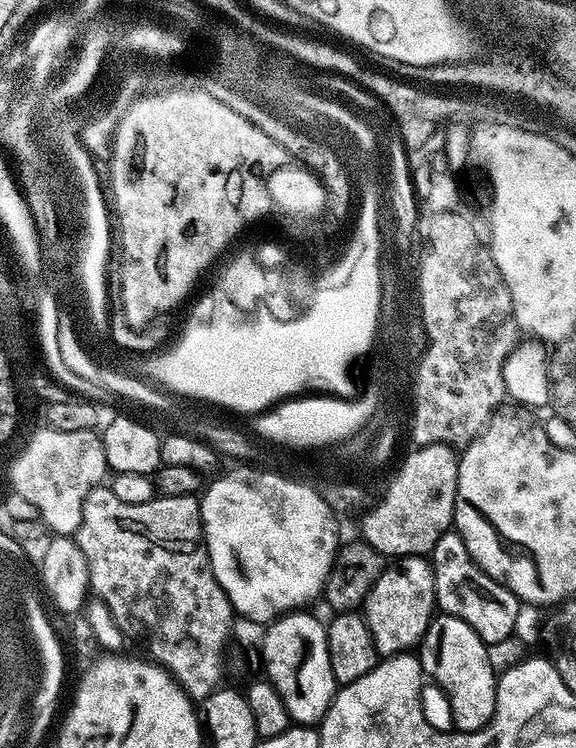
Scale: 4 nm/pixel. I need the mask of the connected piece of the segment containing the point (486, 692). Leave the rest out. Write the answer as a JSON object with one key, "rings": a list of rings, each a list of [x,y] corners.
{"rings":[[[443,614],[433,615],[430,626],[426,630],[423,640],[421,640],[418,645],[420,667],[424,669],[425,677],[427,677],[431,683],[433,680],[433,682],[444,691],[444,696],[448,699],[448,712],[452,715],[453,722],[456,723],[453,725],[457,732],[477,732],[479,728],[484,728],[492,720],[492,715],[496,709],[496,682],[498,679],[498,672],[497,669],[492,669],[492,660],[488,657],[488,652],[490,652],[489,645],[484,644],[482,638],[478,638],[478,634],[474,634],[474,630],[470,630],[470,626],[466,626],[466,622],[462,622],[462,618],[454,618],[453,616],[446,616]]]}

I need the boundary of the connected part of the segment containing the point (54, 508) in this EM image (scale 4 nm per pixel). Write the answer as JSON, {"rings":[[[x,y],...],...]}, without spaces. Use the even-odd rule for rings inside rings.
{"rings":[[[47,426],[37,427],[33,435],[36,440],[31,446],[21,447],[12,464],[12,484],[17,494],[36,508],[49,533],[72,536],[80,528],[86,494],[90,494],[92,488],[101,487],[109,475],[104,441],[95,431],[58,430]]]}

